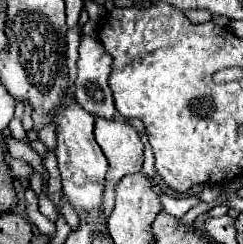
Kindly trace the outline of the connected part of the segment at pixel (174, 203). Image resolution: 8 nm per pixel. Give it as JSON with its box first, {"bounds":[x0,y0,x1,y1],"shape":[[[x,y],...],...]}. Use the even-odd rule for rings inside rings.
{"bounds":[159,194,199,218],"shape":[[[163,194],[163,196],[159,198],[159,202],[161,202],[163,210],[165,210],[165,212],[169,212],[171,216],[175,216],[175,218],[183,218],[183,214],[185,214],[185,212],[187,212],[191,206],[199,204],[199,200],[197,200],[195,196],[171,198],[171,196],[167,196],[167,194]]]}

